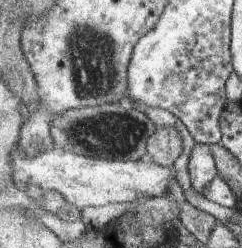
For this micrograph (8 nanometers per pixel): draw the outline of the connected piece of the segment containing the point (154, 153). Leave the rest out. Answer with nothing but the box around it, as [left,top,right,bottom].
[147,126,184,167]

